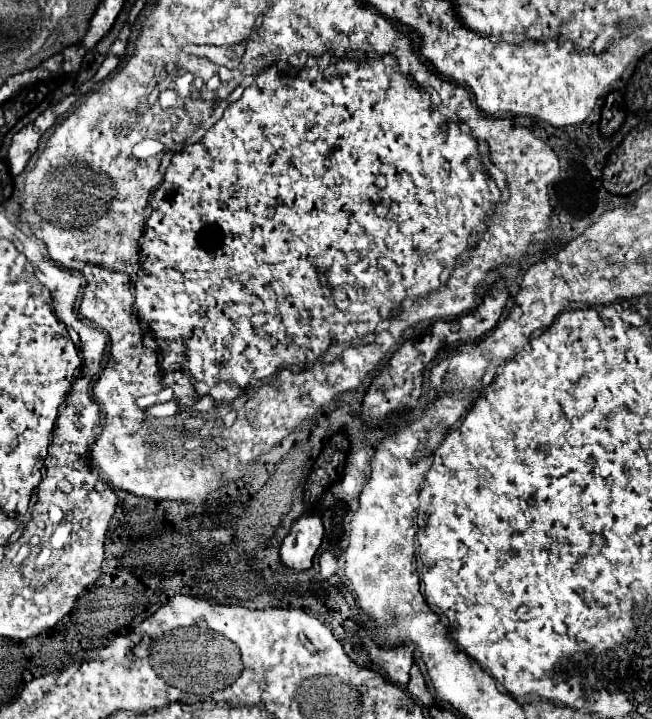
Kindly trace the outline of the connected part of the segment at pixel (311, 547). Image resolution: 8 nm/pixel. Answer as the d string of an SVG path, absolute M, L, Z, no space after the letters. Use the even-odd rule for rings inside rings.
M305 514L297 518L283 540L281 562L295 572L311 568L311 560L323 540L323 522L319 514Z

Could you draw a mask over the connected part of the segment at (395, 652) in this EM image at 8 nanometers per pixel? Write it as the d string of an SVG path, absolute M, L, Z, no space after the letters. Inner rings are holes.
M397 646L387 648L381 654L381 668L387 672L389 680L401 688L409 682L409 670L413 666L413 650L415 646Z

